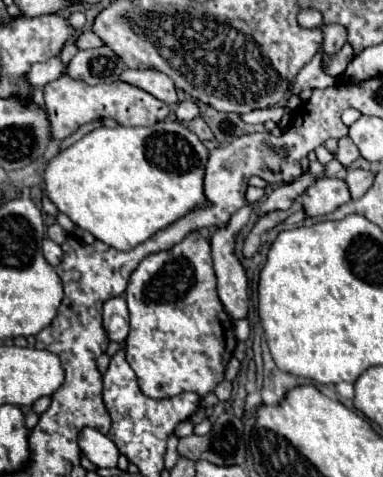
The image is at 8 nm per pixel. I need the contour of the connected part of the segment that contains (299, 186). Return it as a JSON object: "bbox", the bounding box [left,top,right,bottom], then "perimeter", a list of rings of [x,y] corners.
{"bbox":[259,160,325,216],"perimeter":[[[319,160],[311,162],[311,164],[309,164],[309,172],[305,172],[299,180],[295,180],[293,184],[281,184],[281,186],[277,186],[277,188],[267,196],[267,200],[259,204],[259,214],[263,216],[263,214],[273,212],[273,210],[287,210],[287,208],[293,204],[293,200],[295,200],[299,194],[305,192],[305,188],[309,188],[317,178],[323,176],[323,170],[325,170],[325,168],[321,166]]]}

